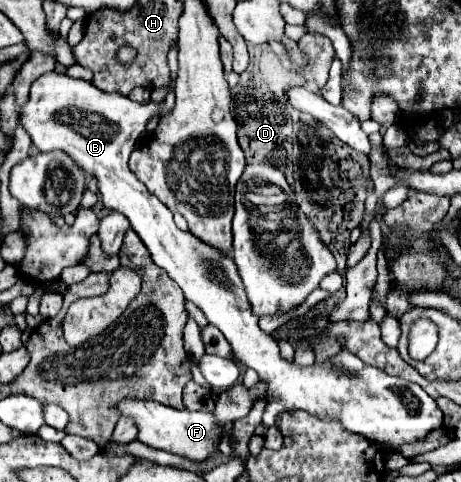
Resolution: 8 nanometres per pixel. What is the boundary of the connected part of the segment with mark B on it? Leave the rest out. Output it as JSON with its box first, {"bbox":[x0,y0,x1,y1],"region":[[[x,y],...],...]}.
{"bbox":[20,72,444,448],"region":[[[48,72],[30,86],[28,102],[20,108],[20,124],[32,138],[36,150],[64,150],[82,170],[98,178],[104,206],[130,220],[132,230],[148,248],[154,264],[166,270],[180,286],[186,300],[194,302],[206,314],[208,322],[224,334],[234,350],[234,358],[242,366],[256,370],[258,378],[268,384],[268,406],[262,418],[264,428],[270,428],[276,422],[278,412],[306,410],[322,420],[338,420],[348,432],[362,434],[376,444],[398,448],[422,440],[432,428],[440,426],[444,422],[442,410],[418,384],[364,364],[346,348],[330,360],[322,364],[314,362],[312,366],[296,366],[280,356],[278,342],[258,326],[258,316],[254,316],[250,308],[232,256],[210,248],[192,232],[178,230],[172,212],[152,196],[128,168],[130,152],[146,130],[148,120],[154,114],[162,116],[170,112],[170,108],[174,108],[172,96],[160,104],[138,104],[122,94],[102,92],[86,80]]]}

